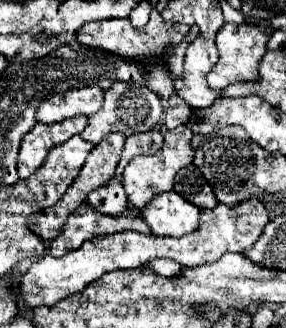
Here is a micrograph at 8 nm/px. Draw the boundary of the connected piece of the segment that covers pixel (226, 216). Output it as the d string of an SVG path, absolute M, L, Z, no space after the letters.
M258 199L244 201L244 205L216 205L214 209L206 209L200 213L200 223L198 229L190 235L182 237L154 237L154 235L144 235L138 231L120 231L120 233L110 233L104 237L94 237L90 241L84 241L80 249L66 253L64 257L42 257L36 261L26 275L22 275L20 283L20 293L30 307L40 307L40 305L54 305L62 301L68 295L74 295L82 291L88 283L100 279L104 273L110 273L114 269L136 269L152 259L158 257L168 257L174 261L182 261L182 265L196 267L204 263L218 261L226 251L230 253L244 253L264 231L266 223L270 221L266 207Z

